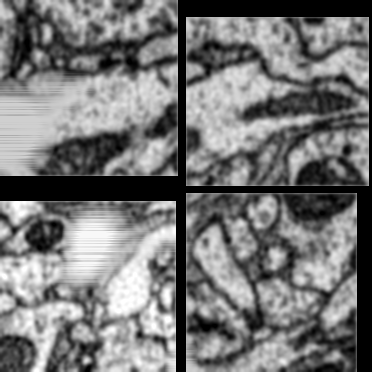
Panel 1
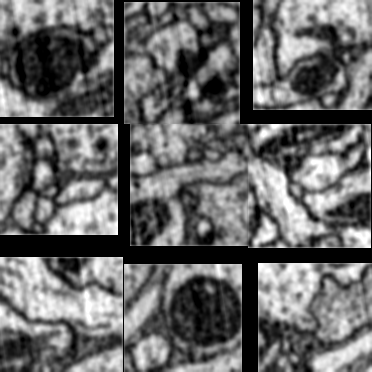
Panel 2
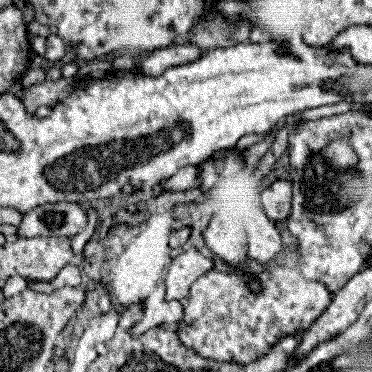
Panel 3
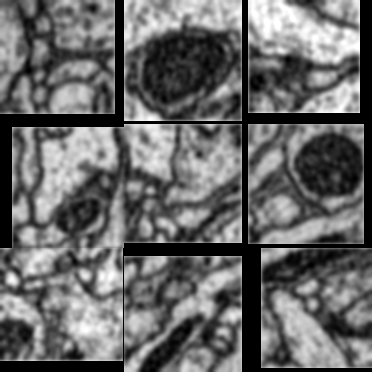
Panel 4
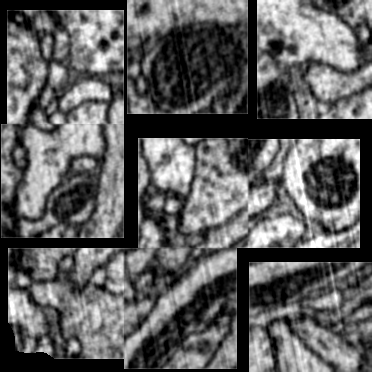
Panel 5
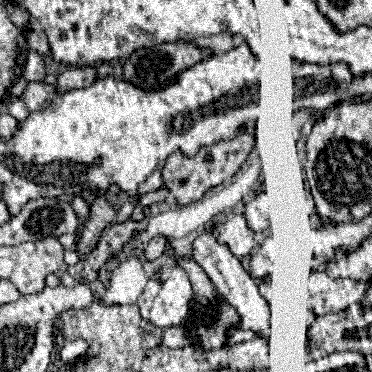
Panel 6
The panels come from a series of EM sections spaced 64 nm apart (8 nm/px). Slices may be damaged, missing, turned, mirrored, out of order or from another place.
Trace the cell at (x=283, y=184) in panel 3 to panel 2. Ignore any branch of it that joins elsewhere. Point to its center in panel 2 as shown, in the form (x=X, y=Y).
(x=152, y=351)

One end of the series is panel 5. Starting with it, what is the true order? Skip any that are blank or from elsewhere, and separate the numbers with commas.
5, 4, 2, 6, 1, 3

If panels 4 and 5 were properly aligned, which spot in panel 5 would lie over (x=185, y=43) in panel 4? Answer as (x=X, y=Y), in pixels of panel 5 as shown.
(x=195, y=36)

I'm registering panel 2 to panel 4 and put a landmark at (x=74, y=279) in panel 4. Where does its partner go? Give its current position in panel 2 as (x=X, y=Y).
(x=205, y=164)

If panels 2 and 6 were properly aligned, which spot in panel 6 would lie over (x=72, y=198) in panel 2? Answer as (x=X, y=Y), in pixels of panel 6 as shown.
(x=63, y=90)

